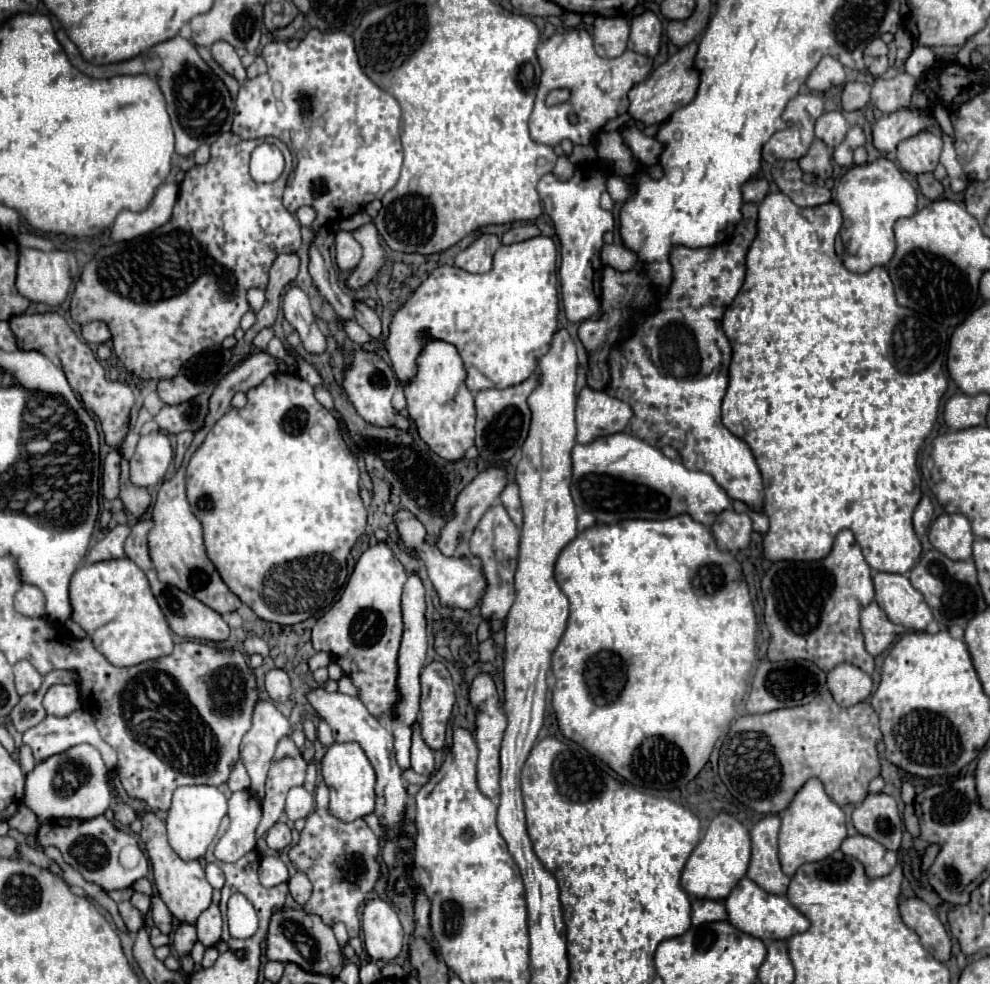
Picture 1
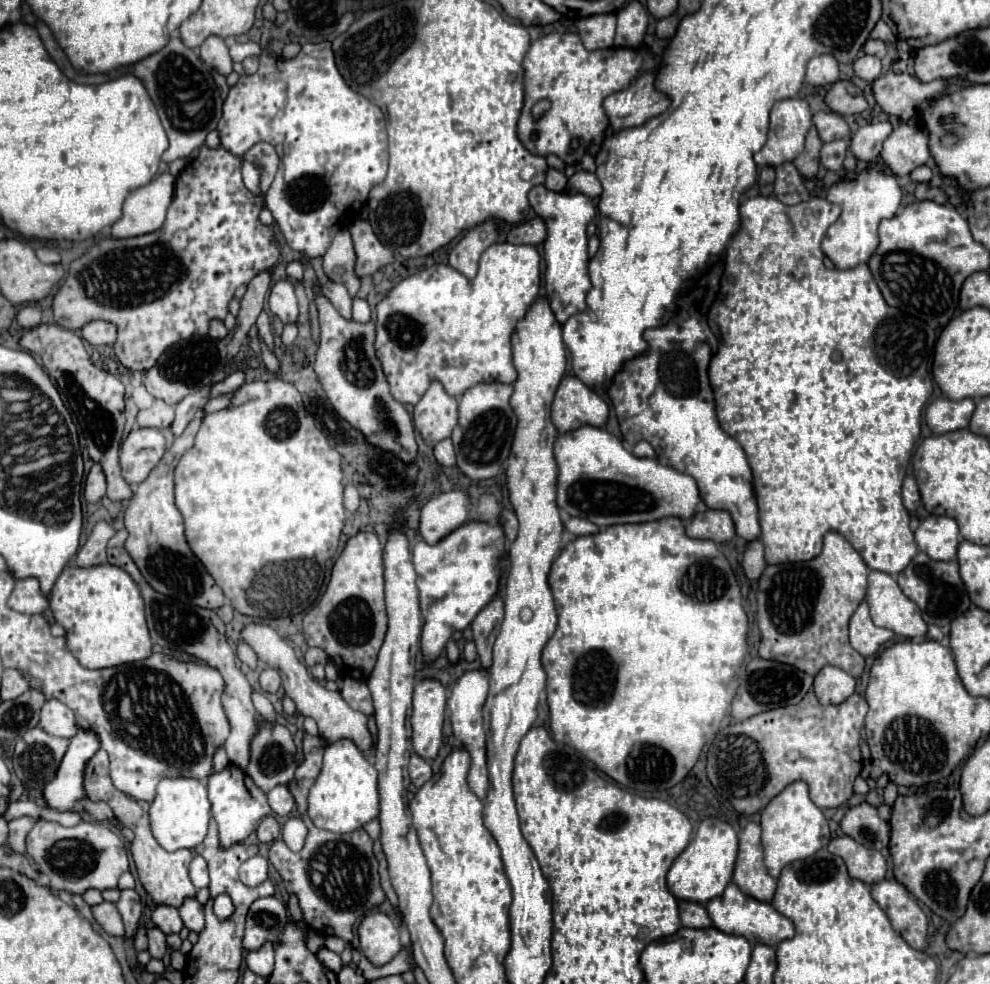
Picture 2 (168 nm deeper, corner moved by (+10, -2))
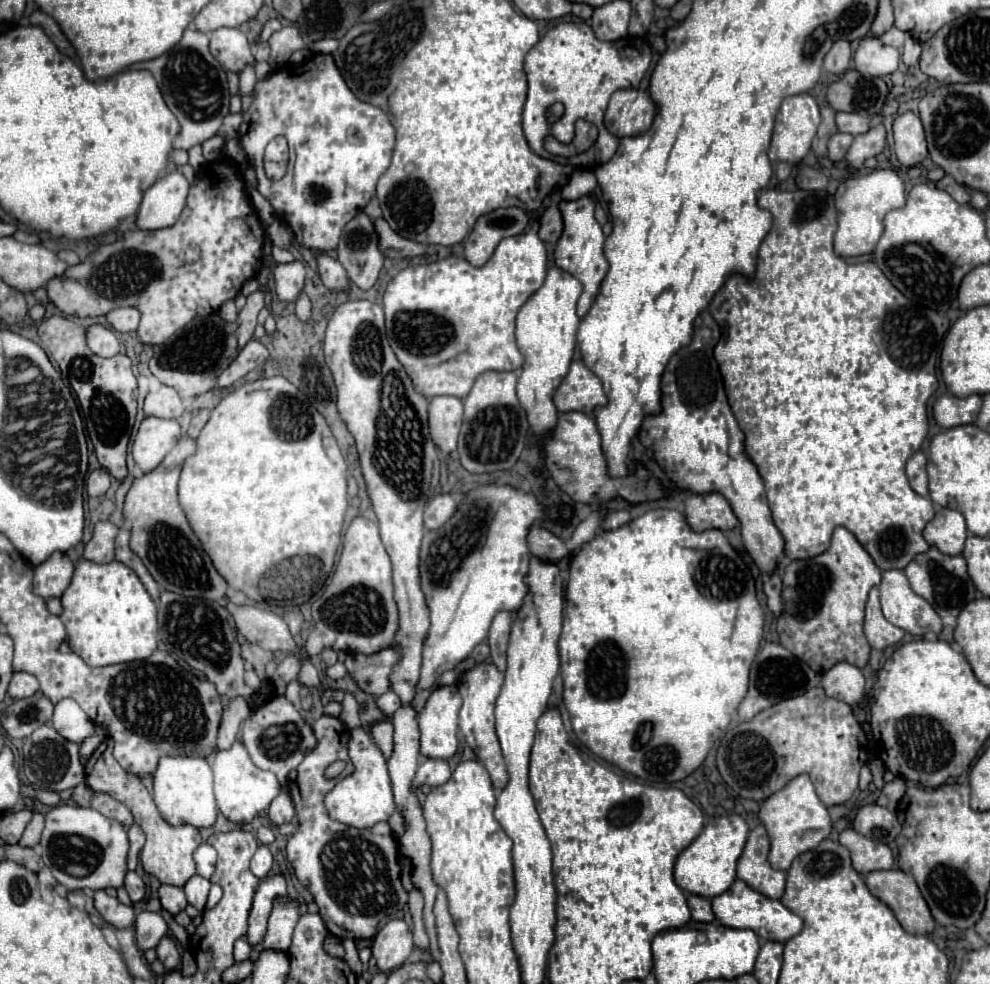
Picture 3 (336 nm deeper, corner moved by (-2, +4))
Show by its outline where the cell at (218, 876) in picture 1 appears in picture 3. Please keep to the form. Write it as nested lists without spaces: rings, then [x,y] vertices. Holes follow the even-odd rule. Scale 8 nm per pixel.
[[[200,844],[198,850],[194,852],[194,860],[196,860],[196,870],[200,876],[210,878],[216,870],[216,850],[210,844]]]

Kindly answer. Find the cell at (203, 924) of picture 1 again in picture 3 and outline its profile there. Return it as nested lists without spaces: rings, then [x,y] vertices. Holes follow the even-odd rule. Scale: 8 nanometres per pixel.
[[[192,876],[186,884],[184,884],[184,892],[188,902],[198,910],[204,912],[206,910],[206,900],[208,900],[208,892],[210,892],[210,880],[202,878],[202,876]]]

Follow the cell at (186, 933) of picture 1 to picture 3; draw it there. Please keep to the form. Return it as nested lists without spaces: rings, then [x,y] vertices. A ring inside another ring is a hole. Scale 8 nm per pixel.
[[[162,884],[162,886],[160,886],[160,890],[158,890],[158,894],[160,894],[162,908],[164,908],[166,912],[170,912],[172,916],[180,914],[180,912],[182,912],[182,910],[188,906],[186,894],[184,894],[184,890],[182,890],[182,888]]]

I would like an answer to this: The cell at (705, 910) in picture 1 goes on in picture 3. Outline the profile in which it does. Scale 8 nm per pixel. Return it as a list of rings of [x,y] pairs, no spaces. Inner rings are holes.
[[[690,894],[690,896],[688,896],[688,906],[690,906],[692,918],[694,918],[696,922],[714,922],[712,904],[710,904],[708,898],[702,898],[702,896],[694,896],[694,894]]]

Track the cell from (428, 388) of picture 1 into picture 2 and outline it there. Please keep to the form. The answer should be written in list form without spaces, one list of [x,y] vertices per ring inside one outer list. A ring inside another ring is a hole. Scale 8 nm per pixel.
[[[434,382],[426,396],[414,406],[414,428],[420,432],[428,446],[436,446],[440,440],[450,438],[452,428],[458,422],[458,400],[448,396],[442,384]]]

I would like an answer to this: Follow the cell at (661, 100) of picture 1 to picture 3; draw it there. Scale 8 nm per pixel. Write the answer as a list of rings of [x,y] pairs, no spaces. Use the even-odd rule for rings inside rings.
[[[616,90],[610,98],[608,116],[604,116],[604,122],[614,136],[624,138],[646,132],[656,114],[658,106],[646,90]]]

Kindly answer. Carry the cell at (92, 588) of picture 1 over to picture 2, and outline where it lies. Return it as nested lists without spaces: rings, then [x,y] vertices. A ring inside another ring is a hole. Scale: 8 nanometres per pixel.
[[[100,564],[90,568],[66,566],[50,592],[50,610],[54,612],[56,622],[66,630],[68,650],[84,668],[110,668],[118,664],[128,664],[144,660],[152,652],[152,640],[144,616],[144,600],[140,596],[138,586],[118,566],[112,564]]]

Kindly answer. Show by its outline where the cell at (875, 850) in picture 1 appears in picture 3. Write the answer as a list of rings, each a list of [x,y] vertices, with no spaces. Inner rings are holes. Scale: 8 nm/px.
[[[852,828],[840,832],[840,842],[850,850],[854,868],[864,876],[874,870],[888,870],[894,864],[892,850],[886,844],[876,844]]]

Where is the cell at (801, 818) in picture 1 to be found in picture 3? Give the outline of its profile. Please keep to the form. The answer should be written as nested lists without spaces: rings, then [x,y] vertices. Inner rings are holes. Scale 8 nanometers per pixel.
[[[808,774],[796,776],[782,790],[766,798],[760,808],[760,820],[766,826],[768,836],[770,836],[768,860],[776,870],[788,870],[792,860],[798,854],[804,854],[806,850],[814,850],[818,842],[826,840],[832,834],[832,820],[830,820],[828,808],[816,796]]]

